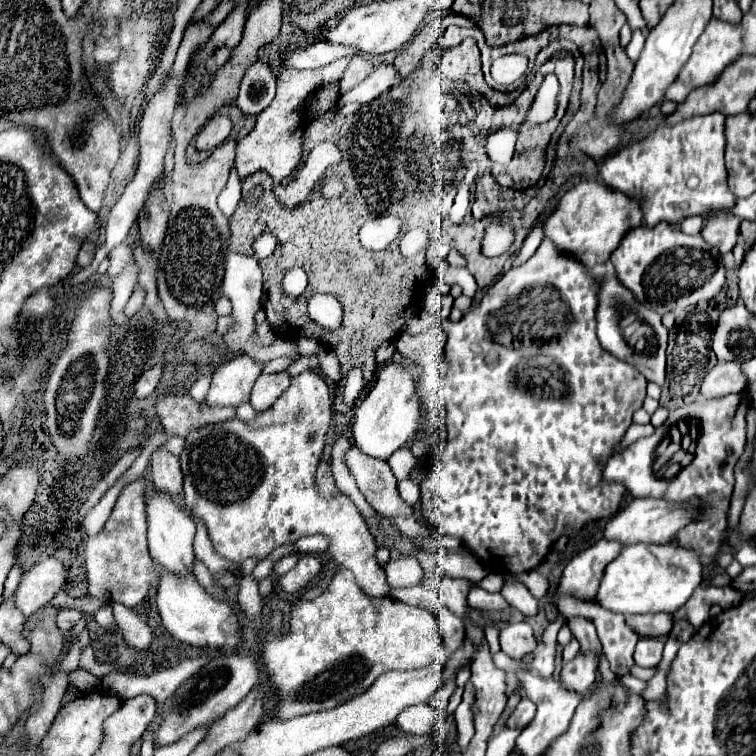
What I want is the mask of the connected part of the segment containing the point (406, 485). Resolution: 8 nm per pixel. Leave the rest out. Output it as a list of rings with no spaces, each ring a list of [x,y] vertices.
[[[402,480],[402,482],[398,482],[398,492],[400,492],[400,498],[402,498],[406,504],[410,504],[410,506],[414,506],[414,504],[420,500],[420,488],[418,488],[418,484],[412,482],[412,480]]]

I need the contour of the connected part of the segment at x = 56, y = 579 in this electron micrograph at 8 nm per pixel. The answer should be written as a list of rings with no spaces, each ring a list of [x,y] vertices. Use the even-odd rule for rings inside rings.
[[[50,556],[34,564],[30,570],[24,572],[16,590],[16,604],[20,612],[26,618],[34,614],[50,598],[54,598],[54,594],[62,588],[64,582],[66,582],[66,568],[58,558]]]

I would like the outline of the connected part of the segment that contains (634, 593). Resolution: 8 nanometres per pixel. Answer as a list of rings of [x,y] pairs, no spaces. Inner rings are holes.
[[[668,542],[662,546],[648,544],[650,556],[642,556],[642,544],[630,544],[606,566],[600,588],[596,592],[596,602],[618,614],[658,614],[674,612],[686,604],[694,588],[702,580],[702,562],[698,552],[676,546]]]

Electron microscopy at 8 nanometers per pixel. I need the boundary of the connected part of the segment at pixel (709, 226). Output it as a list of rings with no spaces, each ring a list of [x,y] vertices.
[[[722,214],[706,220],[702,236],[710,246],[720,250],[720,254],[728,254],[736,246],[738,230],[740,230],[740,220],[736,216]]]

